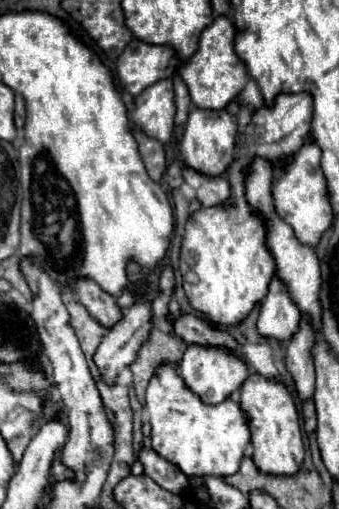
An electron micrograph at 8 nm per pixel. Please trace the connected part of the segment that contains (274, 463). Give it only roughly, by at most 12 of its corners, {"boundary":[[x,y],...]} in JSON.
{"boundary":[[251,374],[239,390],[255,466],[295,474],[305,446],[291,390]]}

